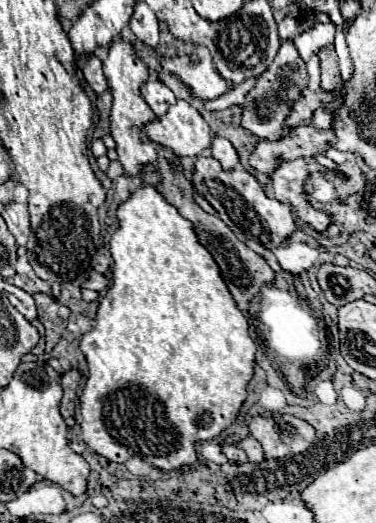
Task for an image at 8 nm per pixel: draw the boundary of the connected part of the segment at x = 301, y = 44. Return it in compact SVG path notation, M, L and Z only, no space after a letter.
M317 24L315 28L299 34L295 38L295 48L299 52L299 56L303 58L303 62L307 62L315 52L319 52L323 46L333 44L335 38L335 24Z

